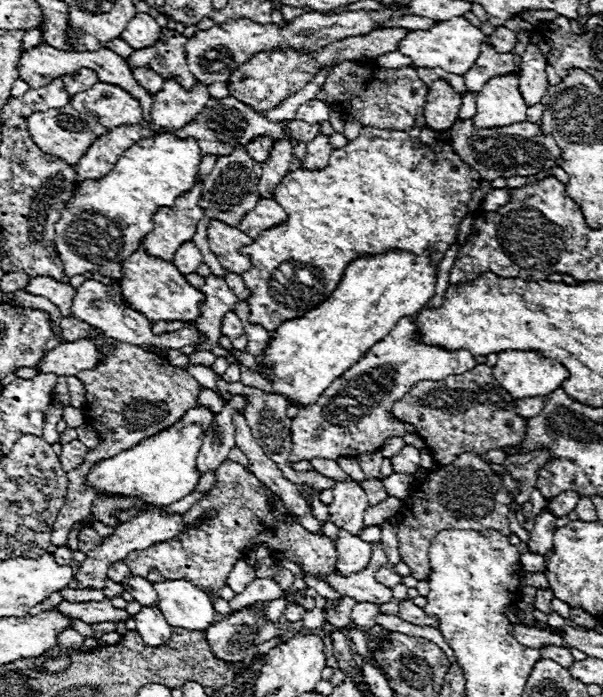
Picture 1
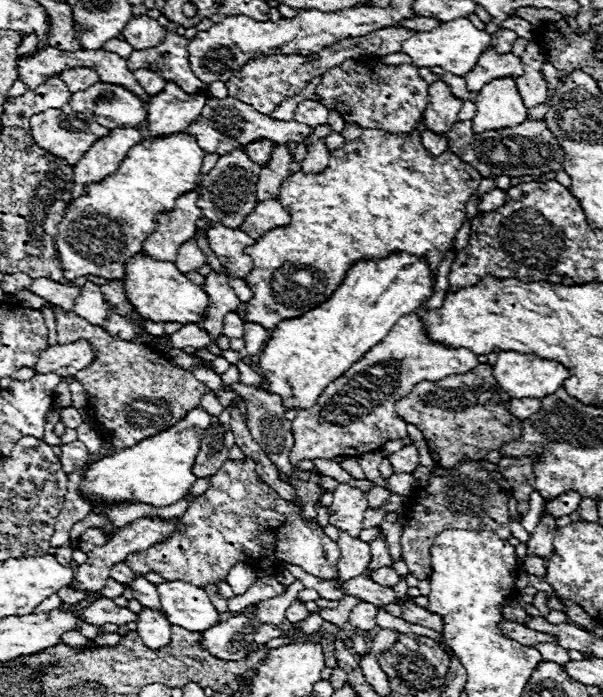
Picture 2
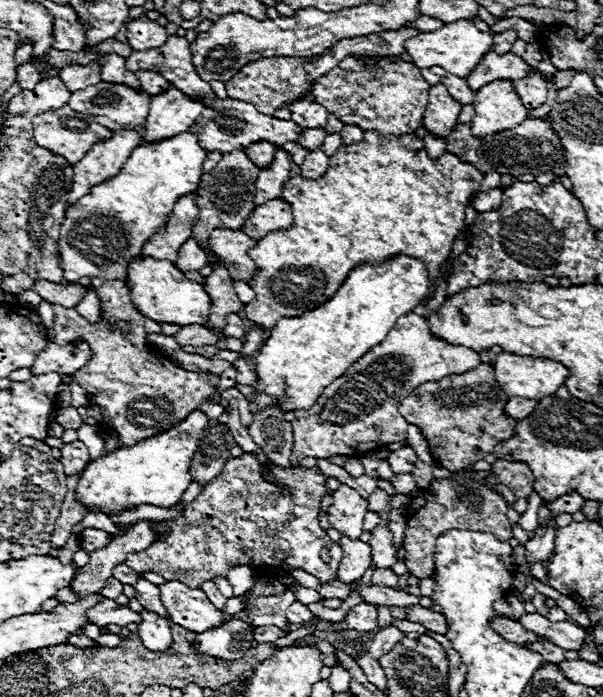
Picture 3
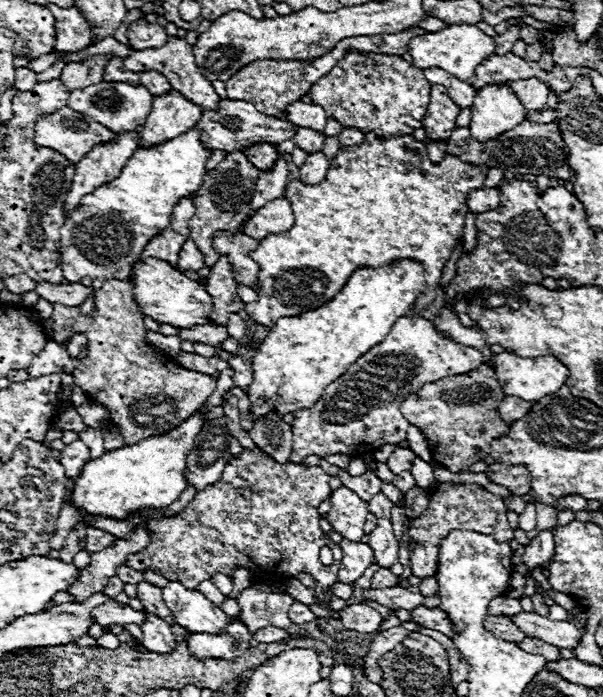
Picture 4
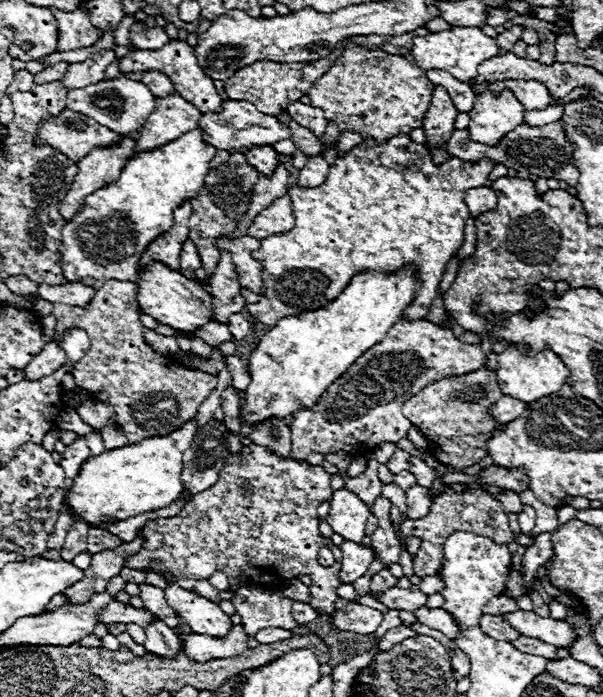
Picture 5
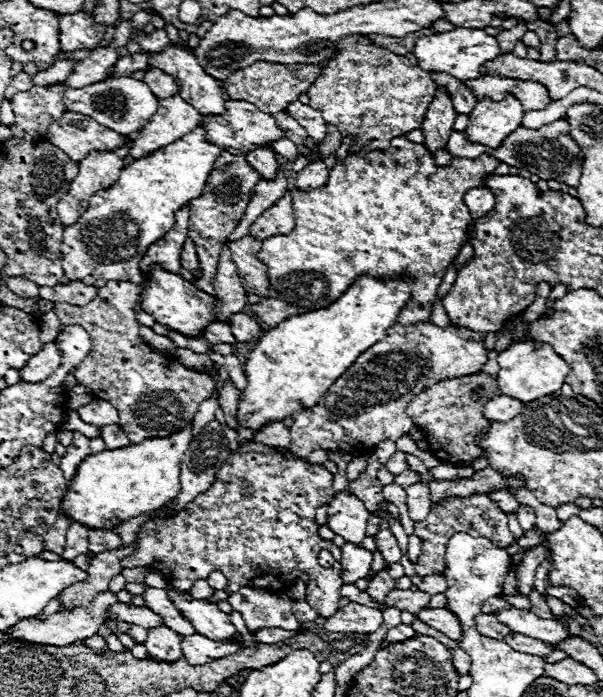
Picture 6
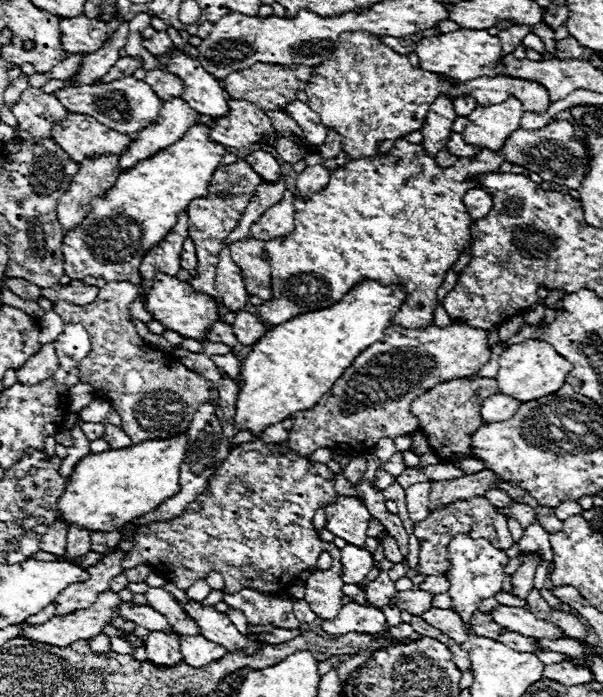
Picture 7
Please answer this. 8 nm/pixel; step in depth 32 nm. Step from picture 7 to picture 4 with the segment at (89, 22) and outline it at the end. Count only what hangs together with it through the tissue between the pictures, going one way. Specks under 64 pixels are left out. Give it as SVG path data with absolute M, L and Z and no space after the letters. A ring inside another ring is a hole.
M46 4L52 16L56 16L56 50L78 52L92 44L90 24L76 8L56 8Z

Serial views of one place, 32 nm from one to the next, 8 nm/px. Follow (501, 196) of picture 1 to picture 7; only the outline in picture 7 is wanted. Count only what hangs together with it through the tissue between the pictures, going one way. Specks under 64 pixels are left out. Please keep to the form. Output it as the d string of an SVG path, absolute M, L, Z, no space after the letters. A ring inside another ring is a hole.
M470 188L464 194L464 206L468 208L468 214L472 216L472 220L486 216L492 210L492 196L484 190L484 188Z

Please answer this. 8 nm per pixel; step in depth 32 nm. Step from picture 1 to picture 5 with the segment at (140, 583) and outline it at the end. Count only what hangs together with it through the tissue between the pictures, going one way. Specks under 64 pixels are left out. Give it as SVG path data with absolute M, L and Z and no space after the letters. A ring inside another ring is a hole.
M140 584L140 594L138 596L144 600L144 608L148 608L148 612L152 612L160 620L164 620L170 628L180 628L184 634L192 632L186 624L182 624L178 620L176 612L168 606L168 602L164 600L164 590L162 588L156 588L156 586L150 586L150 584Z

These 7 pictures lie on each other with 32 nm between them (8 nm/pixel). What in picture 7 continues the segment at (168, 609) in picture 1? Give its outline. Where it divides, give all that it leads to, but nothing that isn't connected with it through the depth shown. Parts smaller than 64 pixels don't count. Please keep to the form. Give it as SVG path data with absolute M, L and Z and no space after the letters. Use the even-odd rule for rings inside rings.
M188 600L186 604L178 602L180 606L188 608L188 614L192 614L192 620L196 620L196 626L200 628L202 636L208 636L208 640L218 642L226 648L232 648L234 652L246 650L246 652L256 652L262 642L260 640L248 640L244 638L236 626L228 620L224 612L218 612L214 606L202 606L202 602Z

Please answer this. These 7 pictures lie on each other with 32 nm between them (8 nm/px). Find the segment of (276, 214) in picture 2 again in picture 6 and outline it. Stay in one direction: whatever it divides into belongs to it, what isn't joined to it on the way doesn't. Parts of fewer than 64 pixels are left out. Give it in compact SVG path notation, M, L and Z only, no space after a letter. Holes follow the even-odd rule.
M288 192L284 198L276 200L272 208L264 210L256 222L250 226L250 236L256 240L264 240L276 234L288 234L294 228L294 210L292 210L292 198Z

